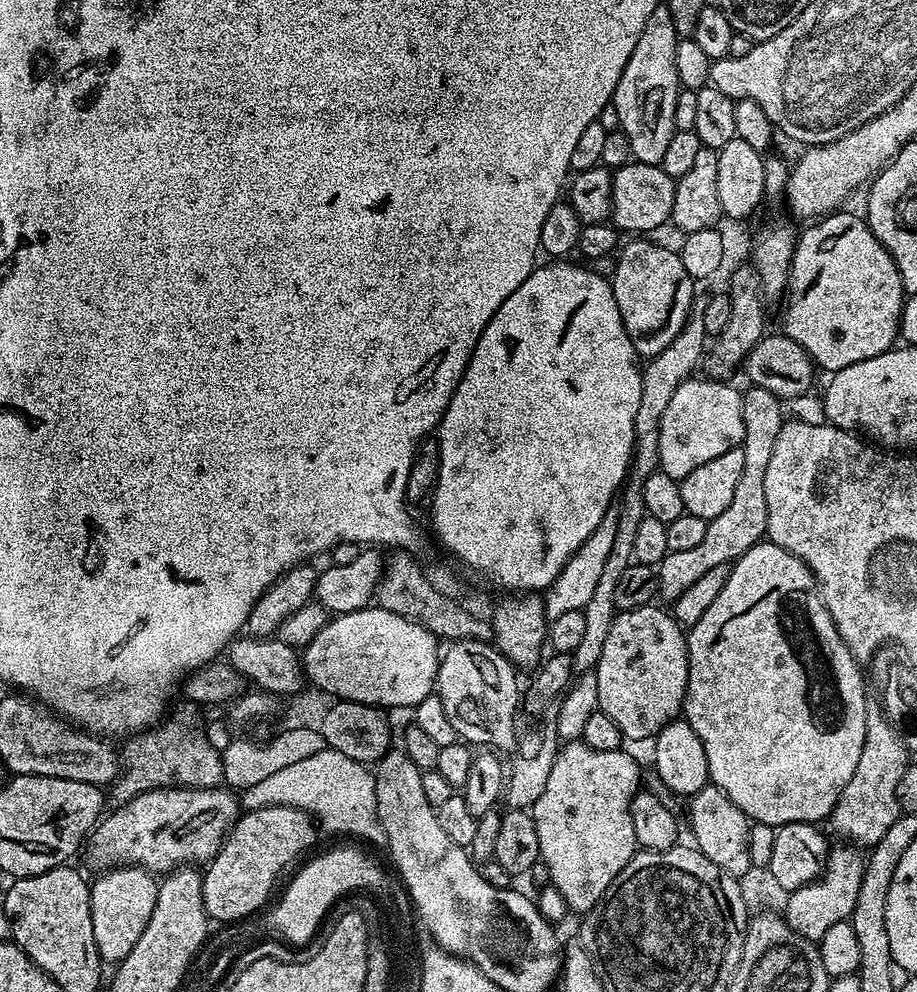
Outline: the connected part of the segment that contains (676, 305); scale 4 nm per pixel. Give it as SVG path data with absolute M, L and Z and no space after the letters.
M652 238L629 240L632 241L628 245L625 243L615 257L616 269L610 275L610 283L614 302L618 302L618 314L622 314L626 334L637 357L651 358L662 354L662 350L666 350L666 346L670 346L670 342L674 342L684 329L684 323L692 312L694 280L686 272L675 247L663 248Z

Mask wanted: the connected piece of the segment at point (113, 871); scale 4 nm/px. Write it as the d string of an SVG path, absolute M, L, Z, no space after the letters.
M121 866L101 871L95 881L91 881L90 910L94 922L94 942L98 946L98 954L105 965L119 965L121 960L134 950L138 938L142 938L142 930L146 930L146 922L150 922L150 914L154 914L154 906L158 902L160 885L153 873L145 868Z

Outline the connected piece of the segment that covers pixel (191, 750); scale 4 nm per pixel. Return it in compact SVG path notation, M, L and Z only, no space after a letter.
M183 702L155 726L129 735L123 741L122 771L115 781L117 801L158 790L159 788L219 788L224 784L221 749L208 741L208 736L196 725L193 705Z

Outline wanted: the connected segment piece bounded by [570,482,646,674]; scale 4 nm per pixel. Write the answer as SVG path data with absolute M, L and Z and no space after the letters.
M636 482L630 484L623 489L618 500L618 511L620 513L618 534L614 534L614 546L610 550L610 558L606 558L606 566L602 570L602 575L598 577L598 587L594 589L590 602L586 602L583 610L586 614L586 627L583 637L579 642L578 650L570 653L573 669L580 674L591 673L595 669L598 658L602 658L602 646L606 646L606 634L610 634L610 626L618 611L614 606L614 586L618 586L622 574L626 574L629 564L633 563L634 537L636 537L636 531L638 531L638 522L642 522L642 518L646 514L640 484Z

